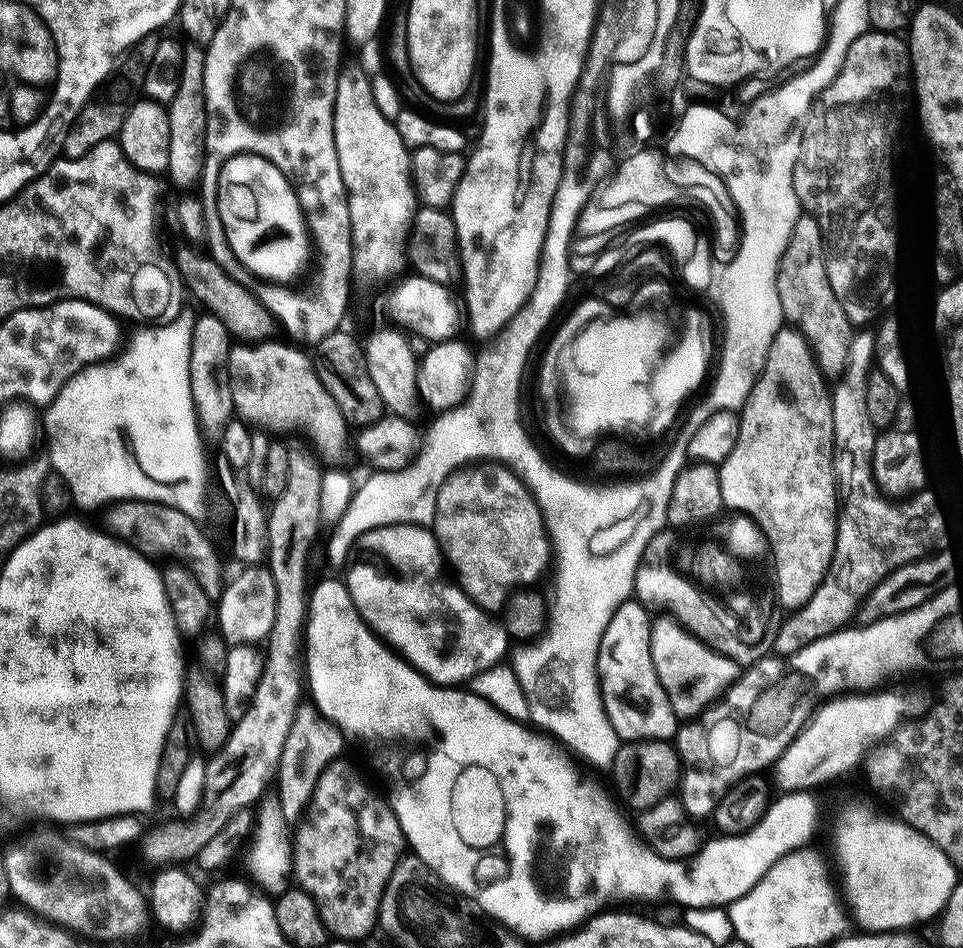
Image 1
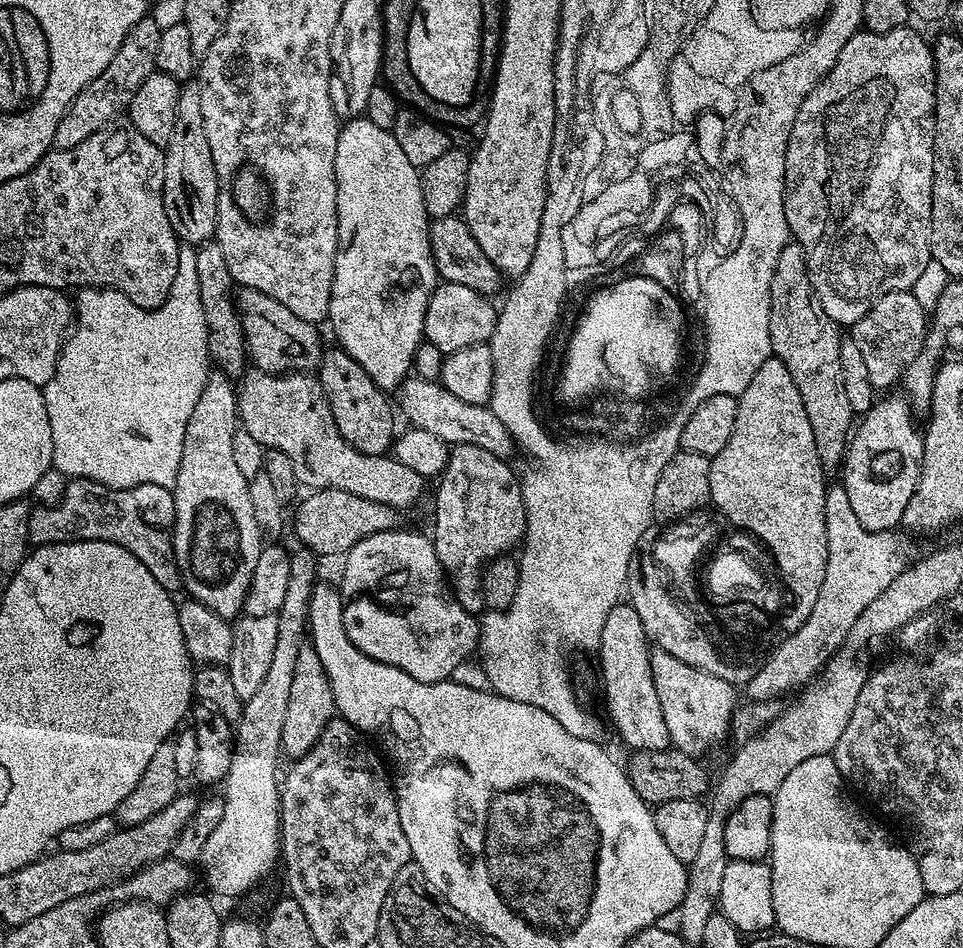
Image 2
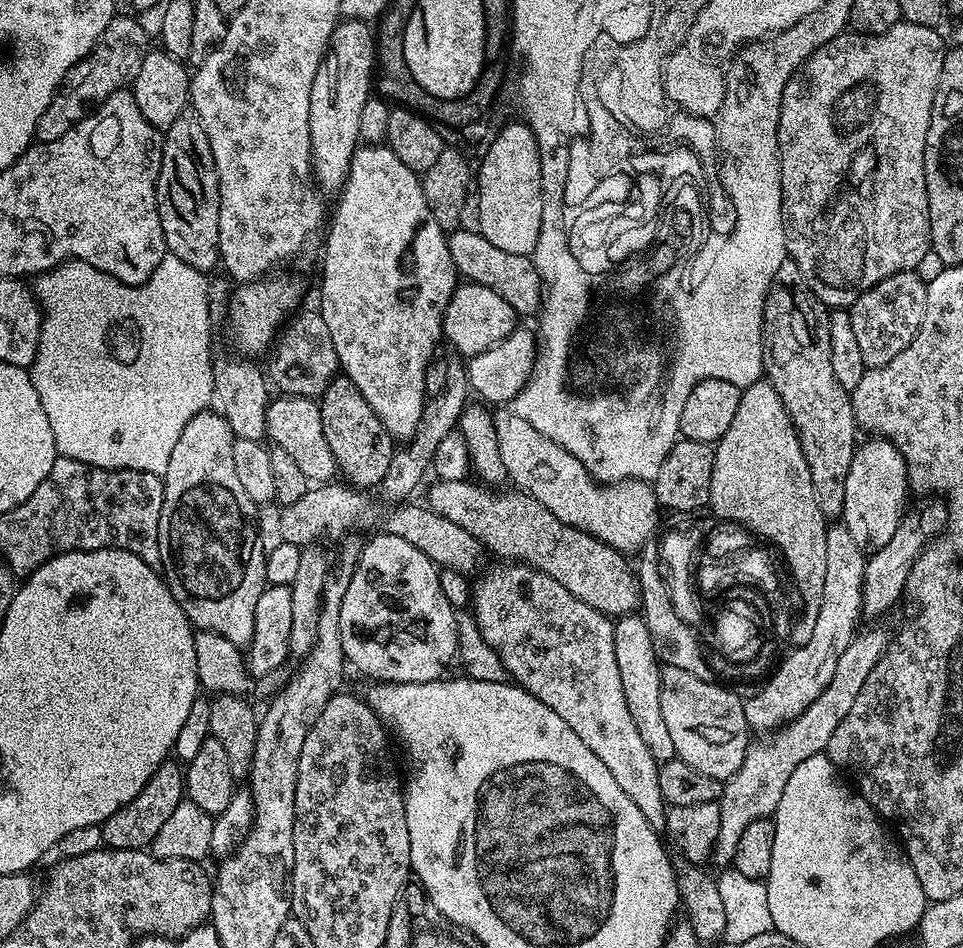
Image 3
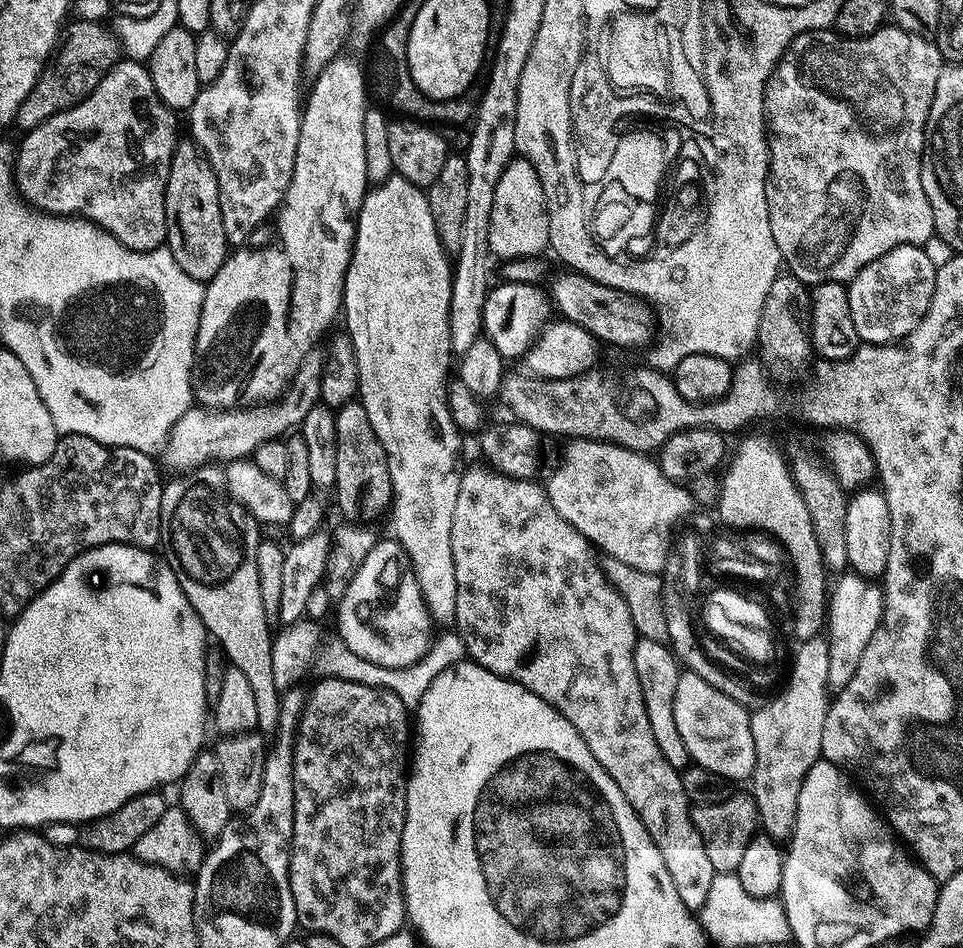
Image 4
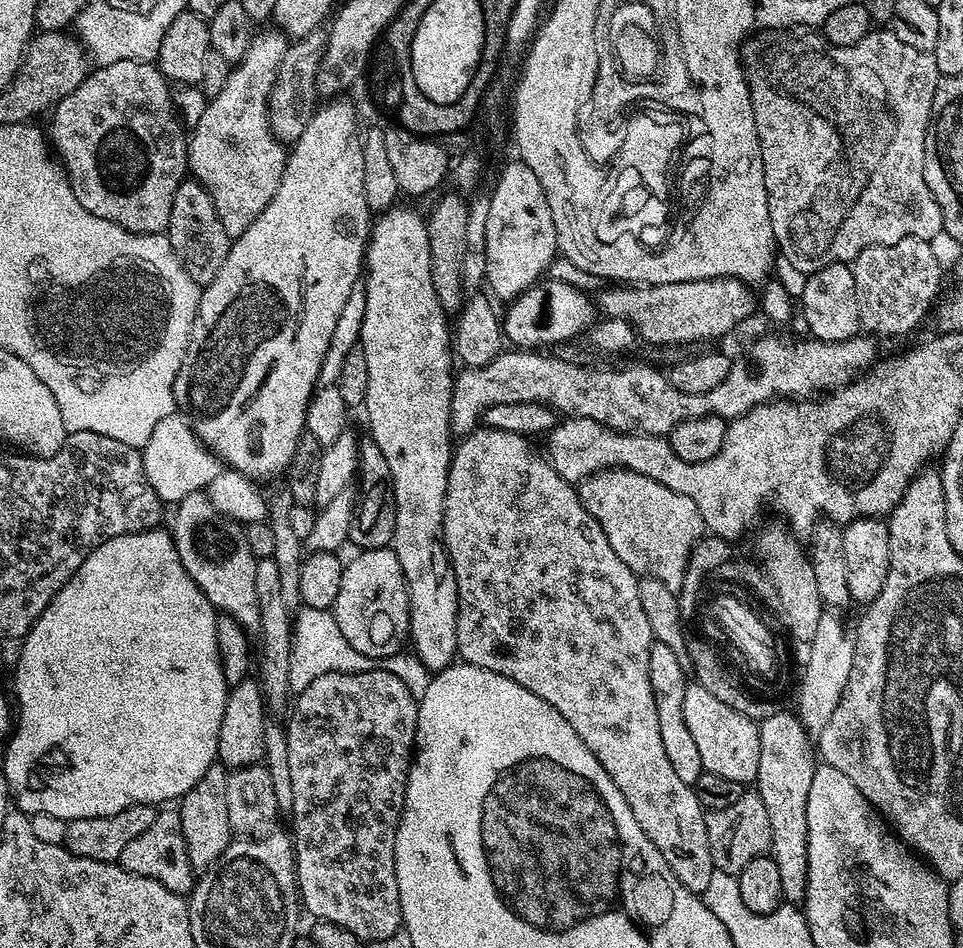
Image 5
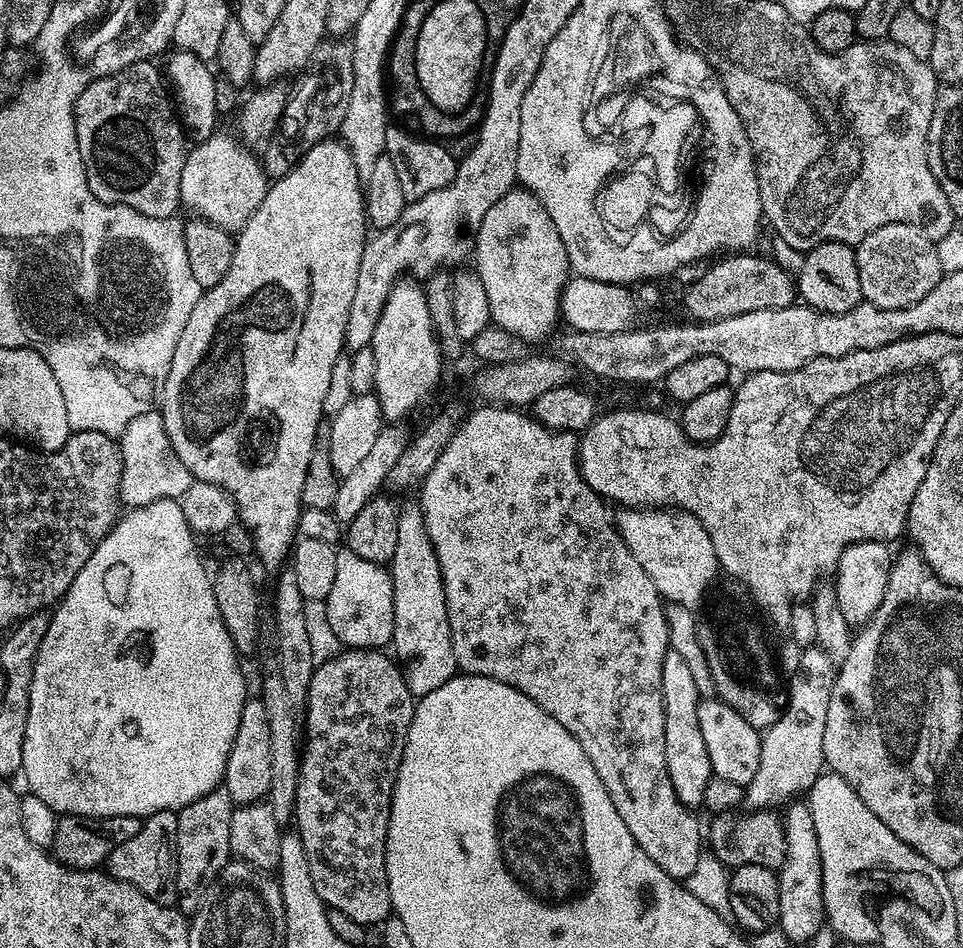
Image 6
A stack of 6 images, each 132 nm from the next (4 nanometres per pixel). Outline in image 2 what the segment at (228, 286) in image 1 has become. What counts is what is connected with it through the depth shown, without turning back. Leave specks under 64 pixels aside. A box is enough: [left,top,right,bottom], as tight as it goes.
[234,287,326,374]

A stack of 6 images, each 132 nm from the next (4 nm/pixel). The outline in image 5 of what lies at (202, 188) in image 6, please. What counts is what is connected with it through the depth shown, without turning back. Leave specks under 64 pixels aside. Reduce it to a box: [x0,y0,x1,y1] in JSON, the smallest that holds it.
[188,27,289,238]

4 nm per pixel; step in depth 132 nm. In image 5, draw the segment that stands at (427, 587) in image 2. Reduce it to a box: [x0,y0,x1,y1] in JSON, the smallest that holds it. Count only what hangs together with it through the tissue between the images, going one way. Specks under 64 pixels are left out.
[334,547,410,656]

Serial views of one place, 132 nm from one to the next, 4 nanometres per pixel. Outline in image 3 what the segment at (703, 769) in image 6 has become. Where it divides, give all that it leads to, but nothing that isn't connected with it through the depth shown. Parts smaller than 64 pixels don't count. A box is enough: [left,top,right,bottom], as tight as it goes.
[614,614,675,762]

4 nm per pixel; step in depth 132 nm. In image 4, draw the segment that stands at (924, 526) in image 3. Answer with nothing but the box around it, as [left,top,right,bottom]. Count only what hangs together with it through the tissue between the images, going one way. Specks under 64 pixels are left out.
[826,570,884,689]

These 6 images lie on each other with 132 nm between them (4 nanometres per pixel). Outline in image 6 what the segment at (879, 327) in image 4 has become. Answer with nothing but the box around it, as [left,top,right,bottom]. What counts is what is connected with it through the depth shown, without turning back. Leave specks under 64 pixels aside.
[855,223,944,309]

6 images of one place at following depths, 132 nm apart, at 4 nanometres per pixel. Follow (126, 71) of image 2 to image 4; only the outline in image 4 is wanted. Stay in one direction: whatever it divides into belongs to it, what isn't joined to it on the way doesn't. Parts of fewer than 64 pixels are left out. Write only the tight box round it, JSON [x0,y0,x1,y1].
[15,18,121,129]

